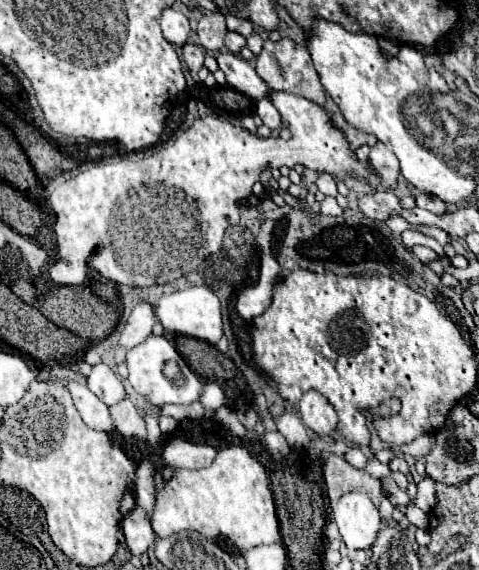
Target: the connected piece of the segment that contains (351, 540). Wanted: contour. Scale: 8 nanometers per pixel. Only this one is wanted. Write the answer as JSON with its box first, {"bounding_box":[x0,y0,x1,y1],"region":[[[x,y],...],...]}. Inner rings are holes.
{"bounding_box":[335,490,381,550],"region":[[[353,490],[343,494],[335,504],[335,524],[349,550],[371,548],[381,528],[381,514],[367,494]]]}

